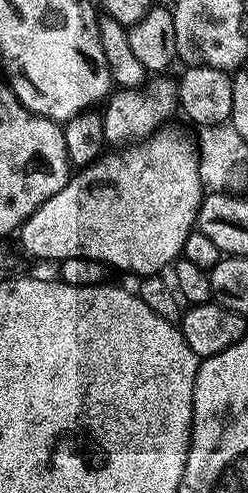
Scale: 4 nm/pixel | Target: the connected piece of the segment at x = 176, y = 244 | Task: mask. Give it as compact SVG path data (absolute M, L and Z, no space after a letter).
M170 127L159 128L143 136L137 143L127 144L122 147L127 149L119 153L103 152L91 165L79 168L63 189L56 191L48 203L41 205L23 223L20 230L23 245L42 261L60 263L64 259L83 257L89 261L101 261L111 270L123 269L126 273L138 273L139 278L169 270L182 257L184 239L195 232L204 186L195 138L190 138L182 129L166 128Z

